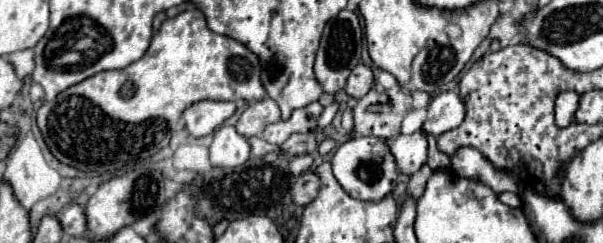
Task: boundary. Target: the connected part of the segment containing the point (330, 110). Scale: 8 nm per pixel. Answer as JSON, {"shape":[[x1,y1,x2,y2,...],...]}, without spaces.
{"shape":[[333,102,333,104,325,106,325,110,323,110,323,114,321,114,319,122,317,122,317,124,319,124,319,128,325,128,325,126,329,126,329,122,335,118,337,110,339,110,339,104,337,104,337,102]]}

